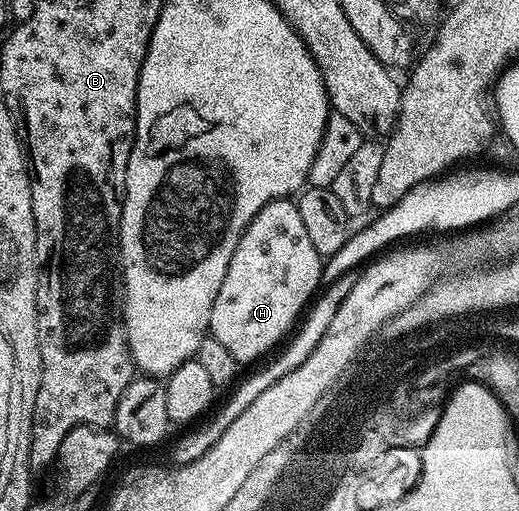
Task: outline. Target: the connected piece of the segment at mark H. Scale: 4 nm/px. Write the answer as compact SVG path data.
M289 197L272 199L263 205L263 209L259 209L259 213L239 237L235 253L231 253L227 277L223 277L223 285L219 285L219 297L215 297L215 305L211 309L209 335L230 351L237 364L255 362L260 355L267 354L289 330L294 330L293 322L298 318L297 323L302 318L303 312L318 294L317 286L322 286L322 266L323 256L315 249L315 245L311 245L311 237L307 237L307 228L299 217L296 202Z

